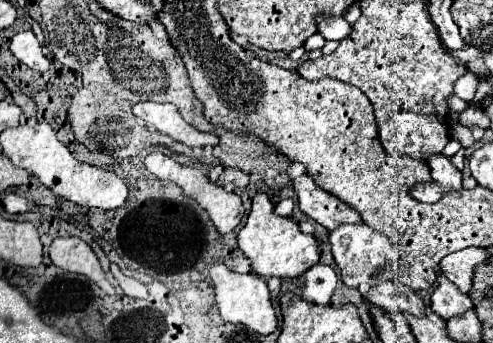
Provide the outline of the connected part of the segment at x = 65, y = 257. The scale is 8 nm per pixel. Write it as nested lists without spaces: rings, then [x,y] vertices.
[[[56,238],[50,246],[50,260],[64,272],[76,272],[96,282],[108,296],[114,294],[114,286],[106,280],[104,270],[92,252],[92,248],[80,238]]]

